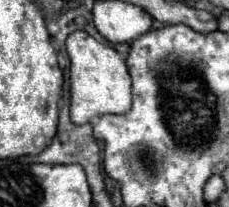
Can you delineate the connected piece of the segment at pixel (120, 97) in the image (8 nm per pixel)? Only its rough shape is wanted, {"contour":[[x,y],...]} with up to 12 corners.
{"contour":[[85,31],[67,37],[71,121],[131,109],[125,59]]}

